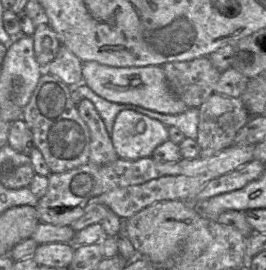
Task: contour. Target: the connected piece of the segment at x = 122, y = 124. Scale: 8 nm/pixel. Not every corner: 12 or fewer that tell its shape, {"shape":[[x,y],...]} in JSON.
{"shape":[[132,110],[111,134],[118,157],[151,157],[168,138],[164,124]]}

